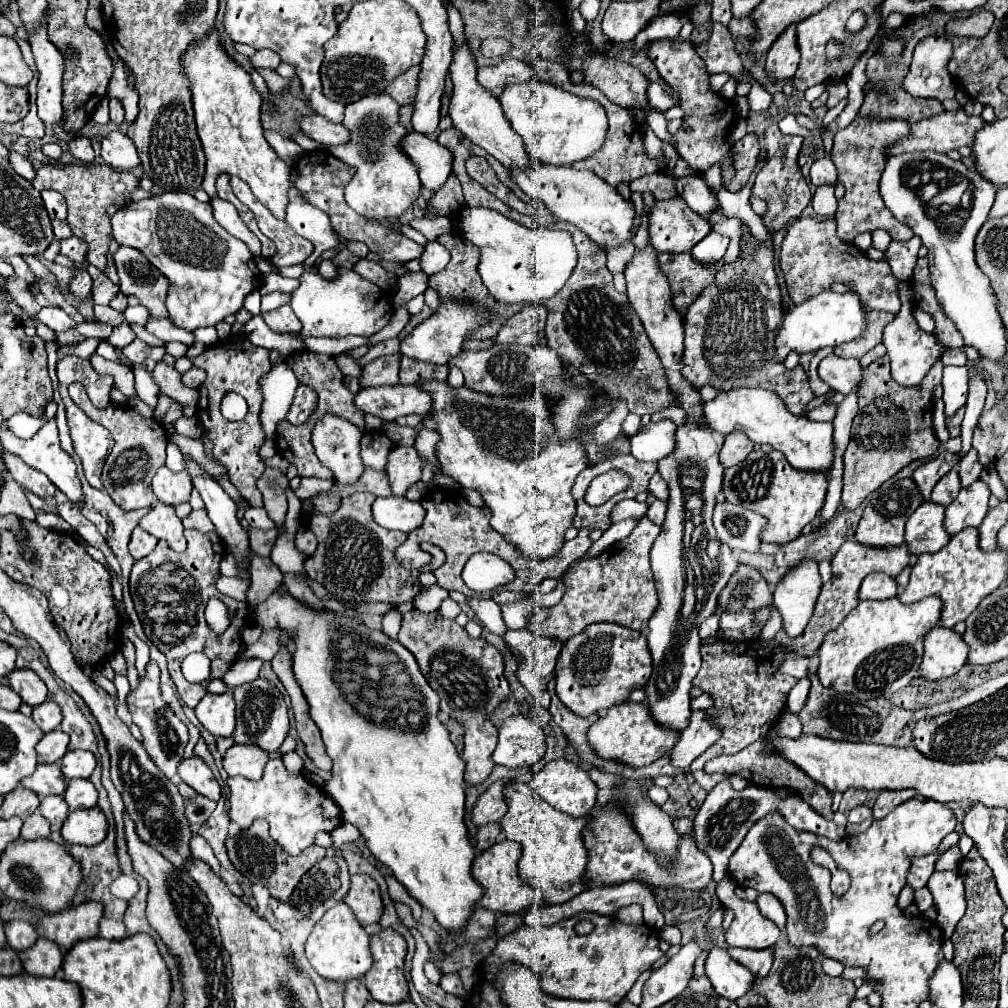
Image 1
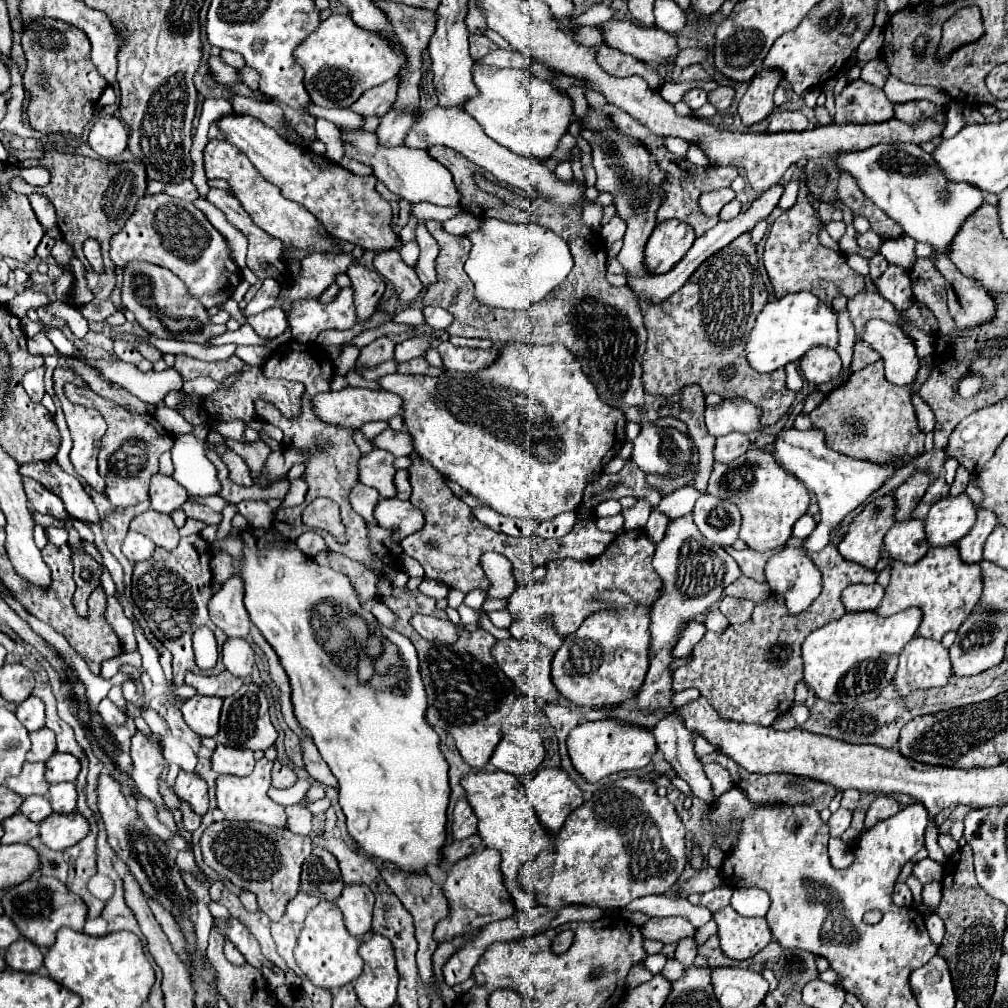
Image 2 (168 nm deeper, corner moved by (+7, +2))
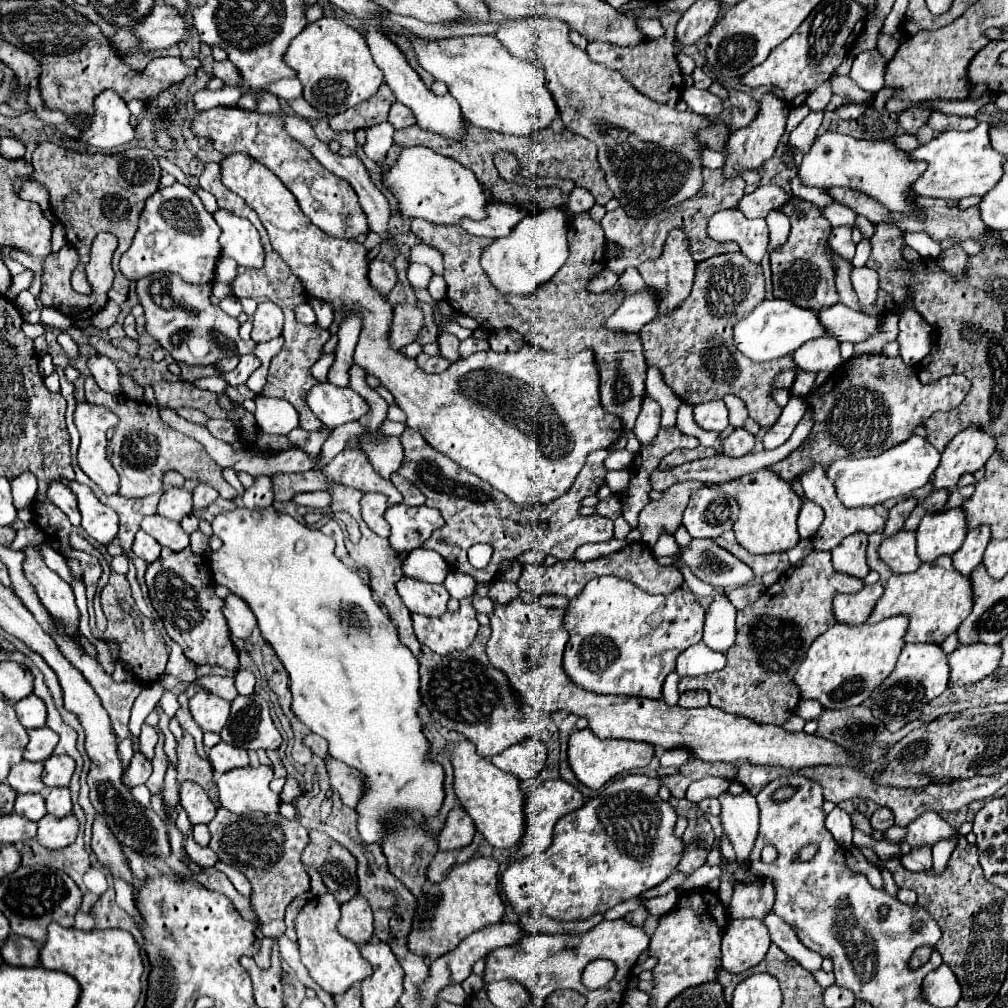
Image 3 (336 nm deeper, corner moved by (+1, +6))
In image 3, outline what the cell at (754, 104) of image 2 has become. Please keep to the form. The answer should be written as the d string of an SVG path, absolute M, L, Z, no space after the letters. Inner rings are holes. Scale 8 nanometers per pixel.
M765 92L761 102L759 102L759 112L757 116L753 118L751 124L735 130L729 138L729 144L727 144L727 160L725 160L725 166L723 166L723 172L725 172L725 178L731 178L735 176L735 170L733 166L739 166L739 168L759 168L767 158L773 156L783 132L785 132L785 120L787 120L787 114L789 114L789 106L785 106L785 100L781 100L779 96L775 96L773 92Z

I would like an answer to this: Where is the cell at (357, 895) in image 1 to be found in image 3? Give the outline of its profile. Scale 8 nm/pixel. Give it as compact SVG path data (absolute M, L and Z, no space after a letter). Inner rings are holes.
M361 894L353 896L349 902L345 902L341 906L341 920L339 920L337 928L345 938L351 938L355 944L365 944L371 940L371 936L373 936L373 912L369 910L369 902L365 898L361 898Z

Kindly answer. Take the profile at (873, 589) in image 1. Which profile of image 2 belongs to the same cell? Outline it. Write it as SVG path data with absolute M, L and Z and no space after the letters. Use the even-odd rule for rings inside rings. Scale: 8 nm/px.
M855 584L843 590L841 602L847 612L869 612L881 604L883 588L879 584Z

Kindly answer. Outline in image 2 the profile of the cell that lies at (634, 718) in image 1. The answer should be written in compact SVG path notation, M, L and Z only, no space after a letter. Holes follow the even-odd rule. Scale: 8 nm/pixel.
M597 720L597 722L581 722L577 728L573 728L567 736L567 750L575 770L587 782L593 784L605 776L611 776L623 770L645 768L651 762L657 746L649 730L641 730L637 726L621 724L615 720Z

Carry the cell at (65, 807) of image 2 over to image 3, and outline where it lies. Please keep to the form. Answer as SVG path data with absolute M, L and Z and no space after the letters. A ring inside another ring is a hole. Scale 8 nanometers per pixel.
M57 786L53 788L47 798L47 812L53 814L53 816L67 816L71 814L71 794L69 794L69 788L67 786Z

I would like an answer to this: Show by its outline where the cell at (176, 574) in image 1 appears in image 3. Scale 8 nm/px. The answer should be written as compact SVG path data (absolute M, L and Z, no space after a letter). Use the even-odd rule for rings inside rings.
M169 548L161 550L161 556L147 566L145 582L149 588L149 598L159 618L165 624L167 634L183 648L185 656L197 664L221 666L229 672L237 672L239 656L233 648L225 618L221 614L223 600L213 592L213 578L207 560L201 554L193 554L191 548L173 552Z

